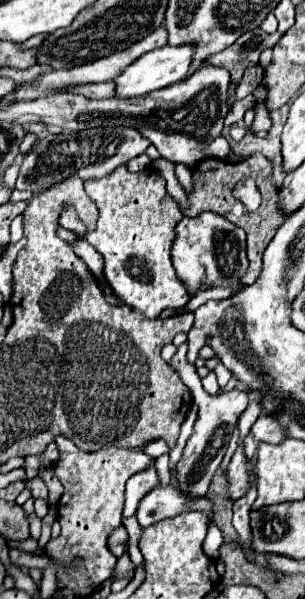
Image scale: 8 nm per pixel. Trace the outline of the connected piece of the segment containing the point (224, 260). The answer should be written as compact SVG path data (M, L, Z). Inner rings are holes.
M203 212L195 218L183 218L175 226L175 244L171 248L171 262L177 270L177 276L185 282L189 294L193 296L199 286L231 286L241 288L237 276L243 276L247 270L247 248L245 248L245 232L237 228L227 218Z

